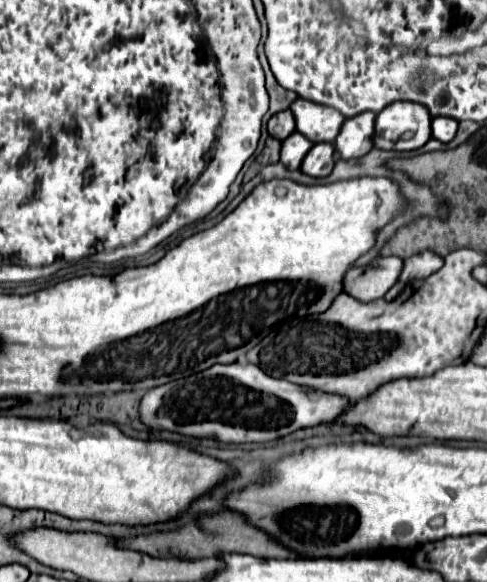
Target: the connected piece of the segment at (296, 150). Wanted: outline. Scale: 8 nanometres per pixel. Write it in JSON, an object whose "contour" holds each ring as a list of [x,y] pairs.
{"contour":[[[293,133],[283,141],[283,149],[281,149],[281,163],[289,169],[299,169],[303,157],[309,153],[309,149],[313,147],[313,143],[303,137],[301,133]]]}

